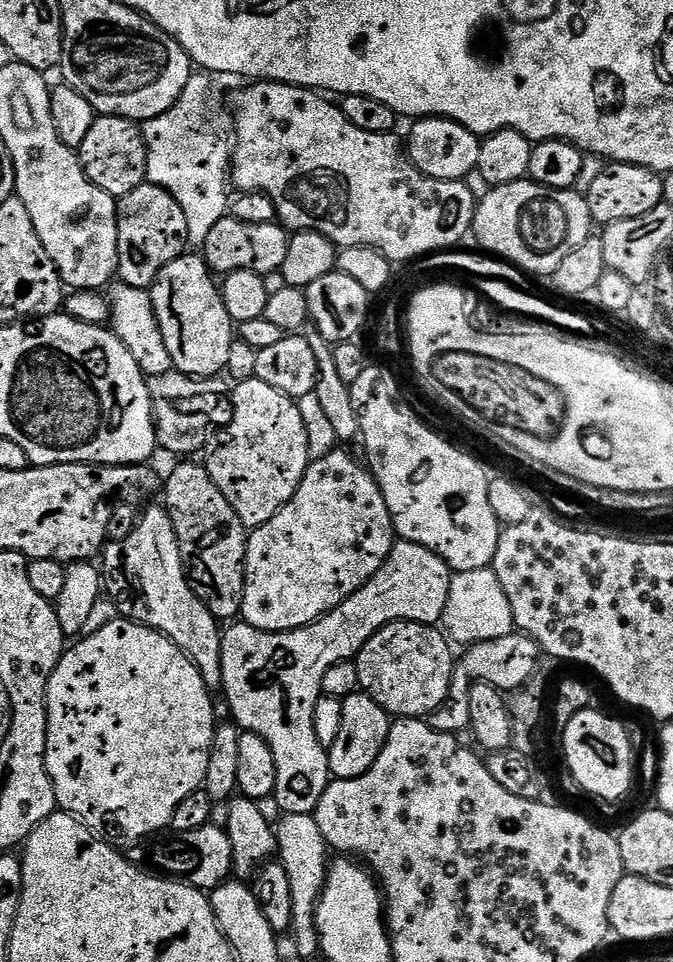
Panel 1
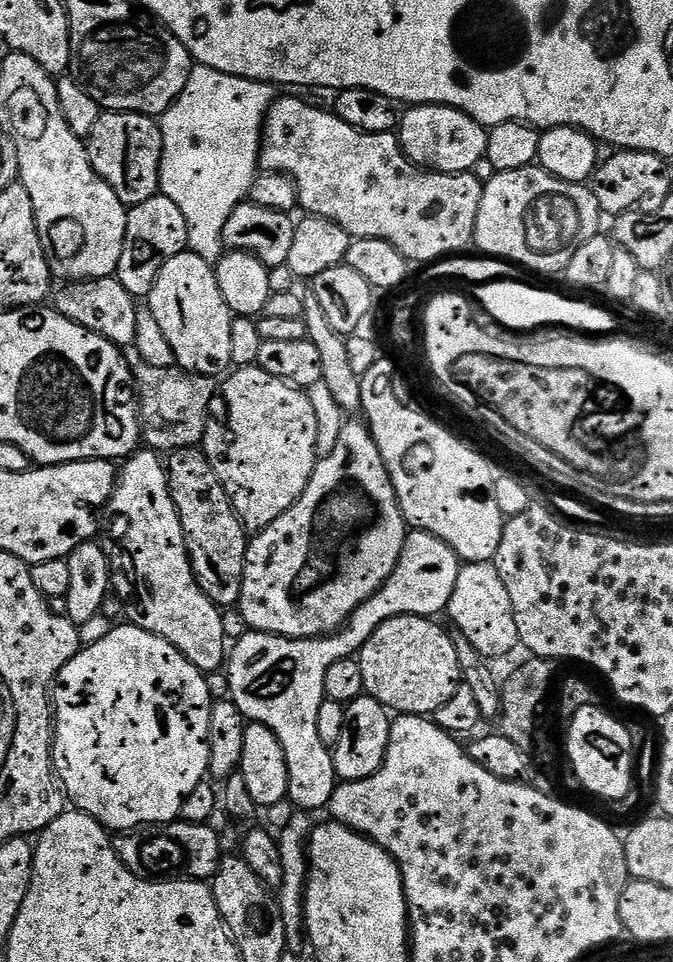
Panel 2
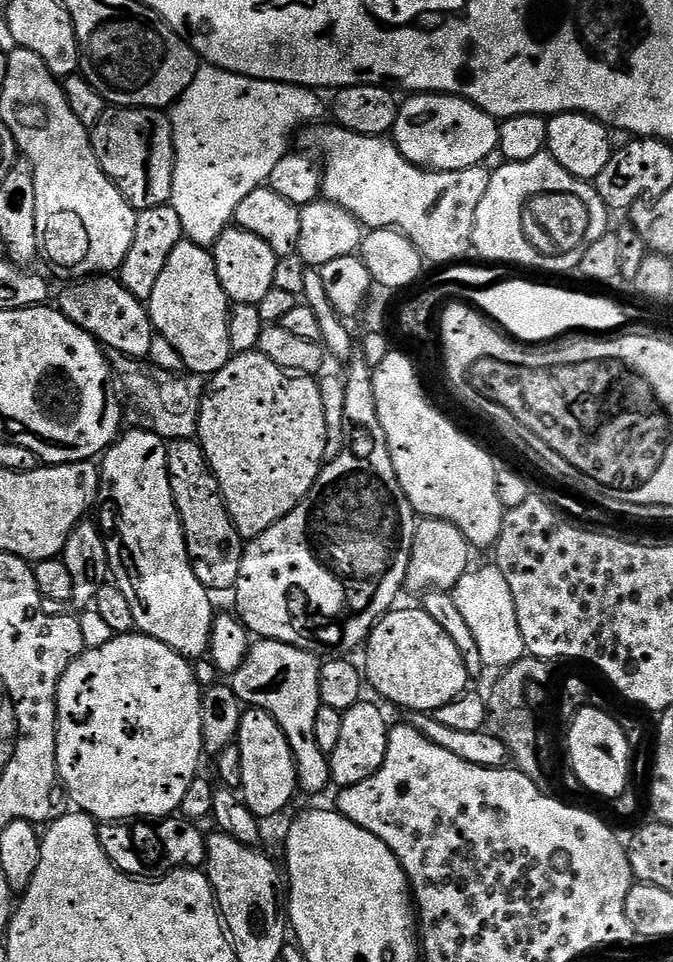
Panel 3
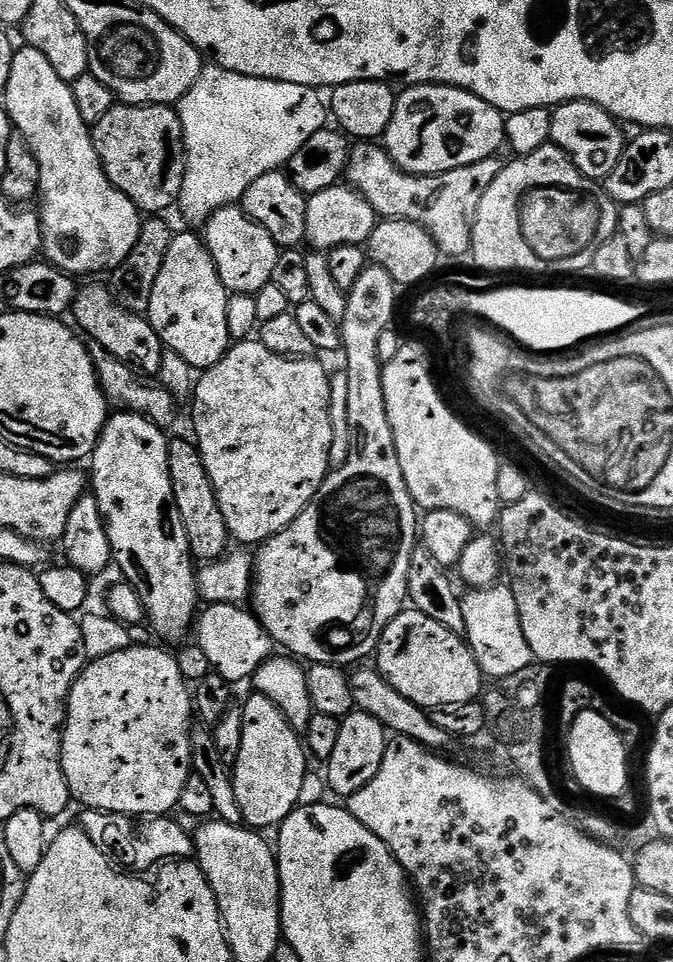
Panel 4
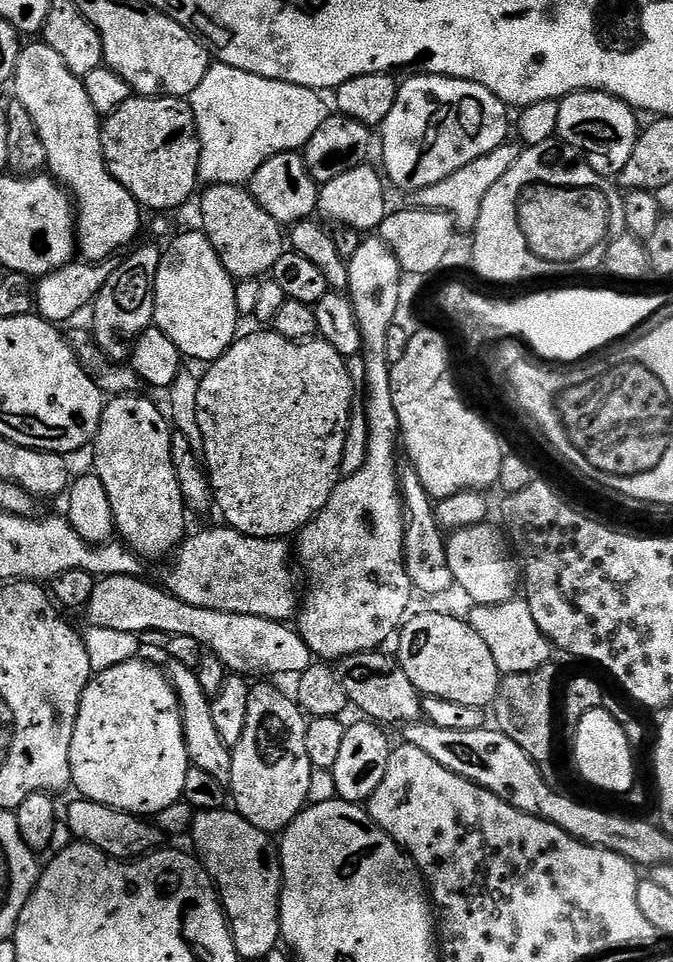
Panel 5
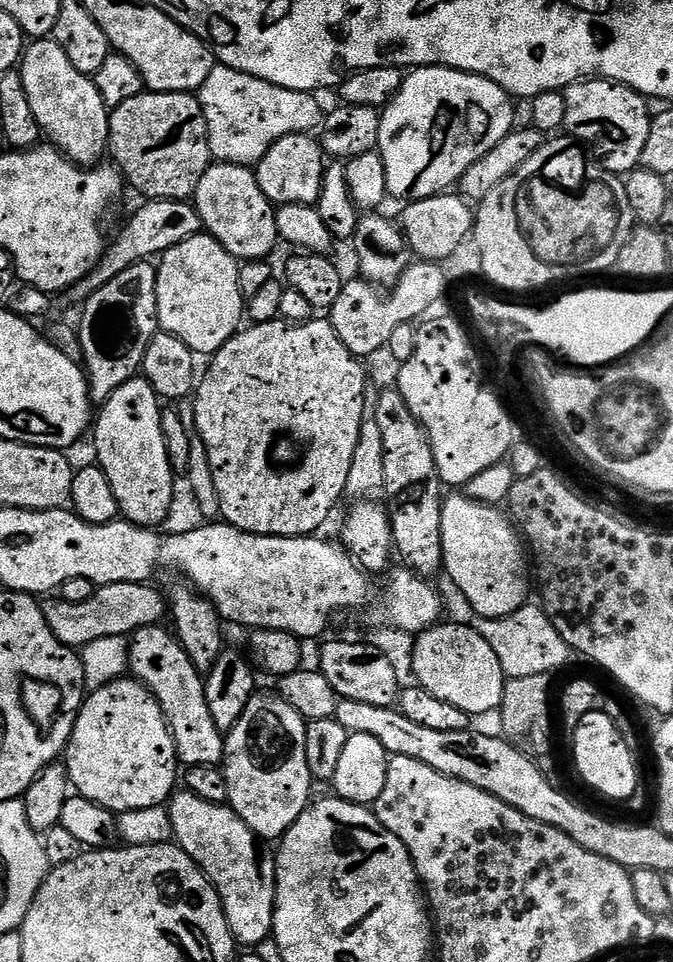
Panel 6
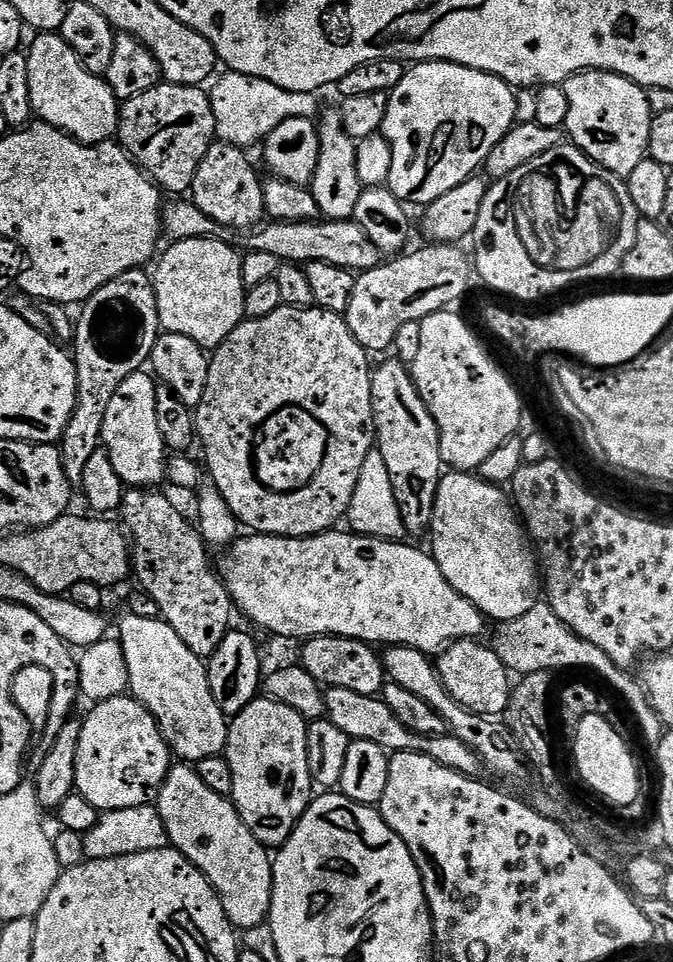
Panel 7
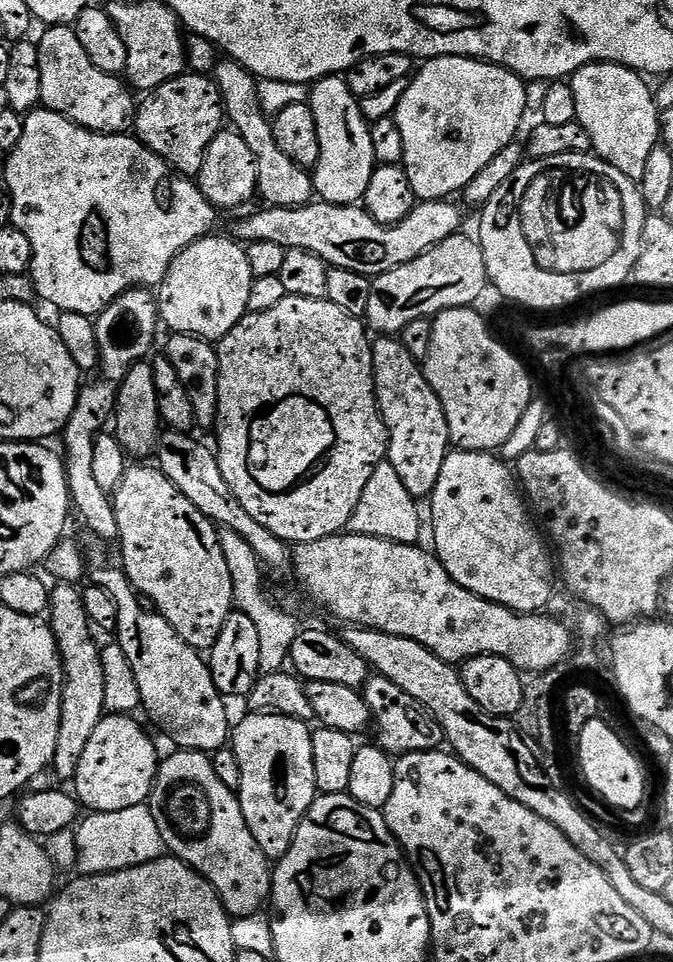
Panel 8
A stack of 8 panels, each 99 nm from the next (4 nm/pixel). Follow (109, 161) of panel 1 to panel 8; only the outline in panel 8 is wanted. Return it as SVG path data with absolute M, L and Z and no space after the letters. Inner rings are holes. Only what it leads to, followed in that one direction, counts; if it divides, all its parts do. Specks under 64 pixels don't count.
M185 74L158 86L143 97L134 117L135 135L154 154L158 154L189 178L199 177L206 146L222 130L226 113L215 79L204 74Z

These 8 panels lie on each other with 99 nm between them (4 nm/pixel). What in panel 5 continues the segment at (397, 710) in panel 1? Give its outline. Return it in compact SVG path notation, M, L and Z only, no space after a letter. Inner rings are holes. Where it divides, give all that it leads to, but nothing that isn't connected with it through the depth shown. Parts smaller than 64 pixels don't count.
M432 612L411 616L403 621L399 629L400 645L397 646L396 652L394 651L395 659L398 661L398 671L405 676L409 685L424 698L459 702L462 706L487 709L496 696L502 674L494 666L494 658L490 658L490 650L486 650L486 642L482 642L482 638L478 638L472 625L463 619L460 621L452 616L435 616Z

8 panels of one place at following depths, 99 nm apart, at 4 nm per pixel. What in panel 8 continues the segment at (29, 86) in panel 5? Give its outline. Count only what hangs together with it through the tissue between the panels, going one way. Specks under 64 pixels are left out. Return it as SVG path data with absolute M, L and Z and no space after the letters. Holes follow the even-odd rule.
M48 26L43 31L44 37L38 40L40 104L91 132L123 133L127 129L124 127L133 123L138 107L137 101L132 101L129 85L120 76L106 74L90 62L75 27Z

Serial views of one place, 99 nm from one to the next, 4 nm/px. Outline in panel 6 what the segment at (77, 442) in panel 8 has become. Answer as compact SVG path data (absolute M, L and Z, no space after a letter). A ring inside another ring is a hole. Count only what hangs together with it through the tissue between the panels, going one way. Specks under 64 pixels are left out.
M152 262L130 266L122 270L118 278L110 278L110 282L89 300L83 301L84 313L80 316L78 331L88 394L93 405L103 405L118 386L133 379L144 367L146 346L150 346L160 328L156 269L157 265Z

